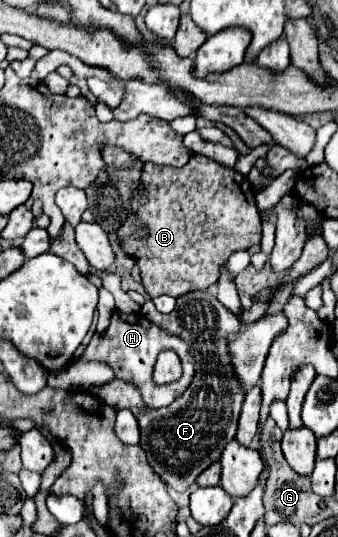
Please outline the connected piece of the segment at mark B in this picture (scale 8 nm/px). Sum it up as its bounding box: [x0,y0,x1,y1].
[118,155,262,299]

